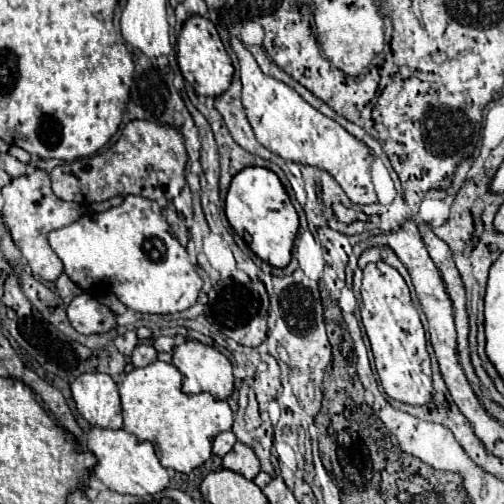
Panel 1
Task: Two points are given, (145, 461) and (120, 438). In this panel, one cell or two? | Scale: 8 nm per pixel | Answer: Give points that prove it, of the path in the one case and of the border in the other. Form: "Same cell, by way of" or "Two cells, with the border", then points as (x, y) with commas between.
Same cell, by way of (134, 454)

